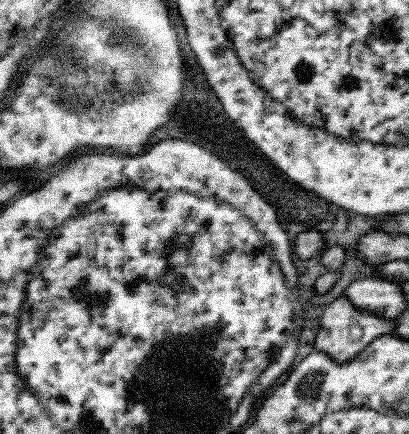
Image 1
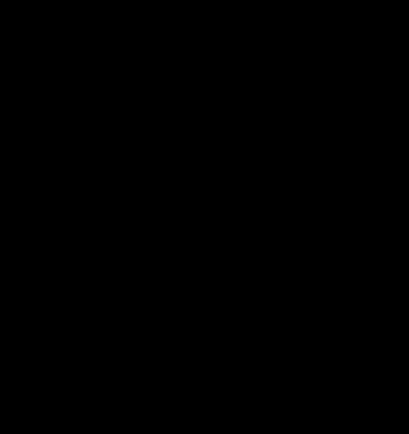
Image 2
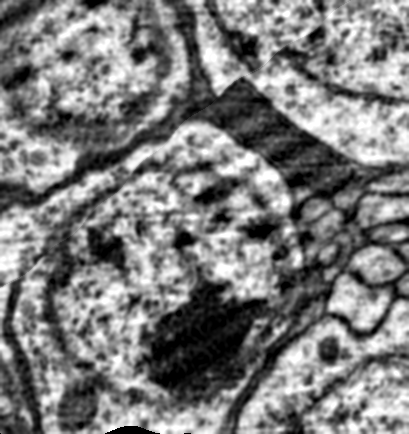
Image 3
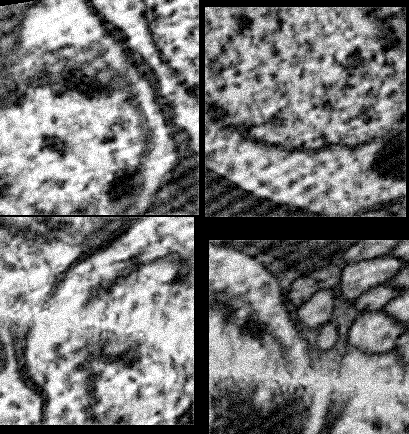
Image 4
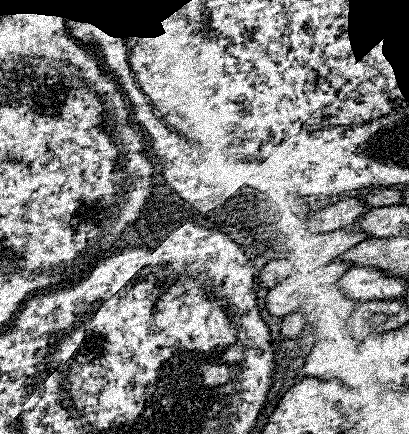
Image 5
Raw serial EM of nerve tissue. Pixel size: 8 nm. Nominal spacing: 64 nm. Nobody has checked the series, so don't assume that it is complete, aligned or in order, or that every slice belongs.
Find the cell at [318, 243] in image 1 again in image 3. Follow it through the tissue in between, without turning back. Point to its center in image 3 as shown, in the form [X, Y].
[316, 207]

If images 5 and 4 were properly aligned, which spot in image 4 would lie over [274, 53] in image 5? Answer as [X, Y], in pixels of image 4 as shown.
[309, 41]

